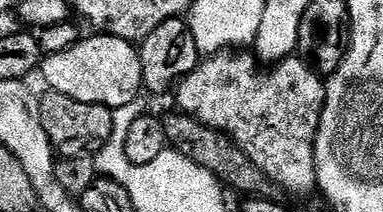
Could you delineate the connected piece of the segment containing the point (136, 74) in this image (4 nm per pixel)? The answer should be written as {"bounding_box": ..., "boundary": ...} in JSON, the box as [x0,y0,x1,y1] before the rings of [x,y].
{"bounding_box":[39,34,145,109],"boundary":[[[104,34],[86,35],[77,41],[71,50],[59,50],[59,54],[48,54],[42,59],[39,76],[49,83],[48,87],[59,94],[67,94],[67,98],[75,98],[75,102],[98,104],[117,109],[127,106],[129,102],[140,97],[145,83],[145,71],[141,65],[141,54],[138,45],[131,40],[115,38]]]}

